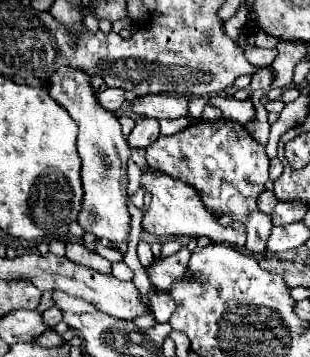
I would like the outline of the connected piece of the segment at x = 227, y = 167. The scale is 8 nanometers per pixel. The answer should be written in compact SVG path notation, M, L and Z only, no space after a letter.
M201 120L173 136L159 136L147 148L147 162L151 168L163 170L193 186L211 212L219 216L229 214L233 220L243 222L247 226L247 250L253 256L265 254L265 238L269 238L273 224L267 214L257 210L257 198L269 180L269 156L265 148L249 136L243 124Z

